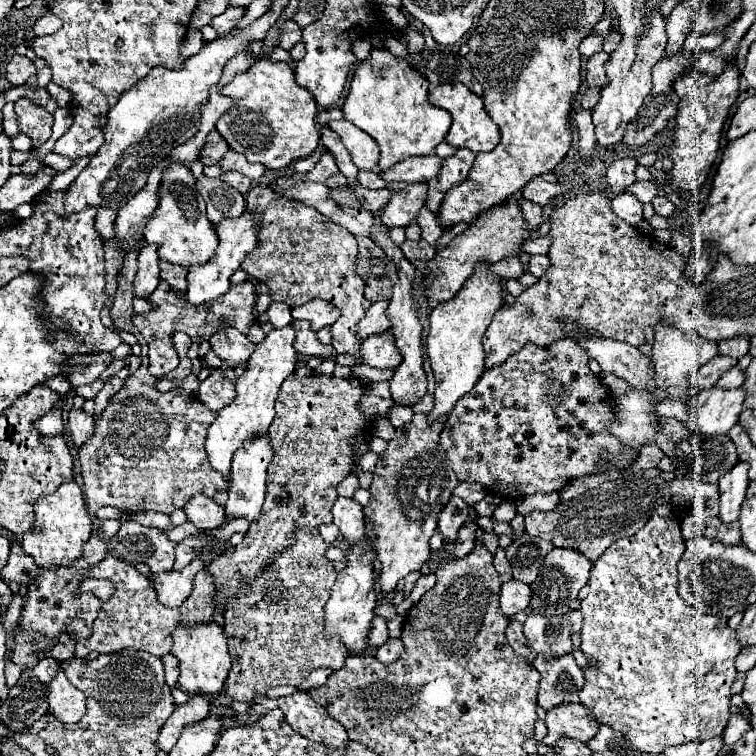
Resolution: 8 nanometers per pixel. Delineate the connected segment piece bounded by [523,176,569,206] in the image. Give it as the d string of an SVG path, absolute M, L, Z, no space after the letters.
M541 176L533 178L525 188L523 188L523 196L539 206L547 206L553 198L567 194L567 186L559 186L559 184L549 184L545 182Z

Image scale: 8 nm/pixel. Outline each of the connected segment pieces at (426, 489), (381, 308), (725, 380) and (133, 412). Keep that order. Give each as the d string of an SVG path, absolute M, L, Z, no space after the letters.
M415 414L413 422L395 430L387 450L377 460L373 484L369 488L371 500L363 512L377 532L375 548L377 558L383 564L383 572L379 574L383 592L393 592L397 582L409 572L421 570L431 554L429 538L437 530L437 516L459 484L445 450L439 448L439 434L445 428L445 422L447 418L429 424L427 414Z
M389 300L373 302L369 310L365 312L365 318L357 324L357 334L361 338L373 336L373 334L385 334L389 330L389 320L387 320L387 304Z
M735 366L729 372L725 372L725 376L717 382L717 386L723 386L723 388L741 388L743 382L745 382L745 370Z
M143 240L141 244L137 242L135 246L129 246L125 264L119 272L119 288L111 306L113 324L137 336L143 348L141 366L123 382L123 388L111 398L101 416L97 416L93 436L79 450L83 494L89 512L99 510L101 506L115 506L123 512L153 510L171 514L173 510L183 508L185 500L193 494L213 496L219 490L231 488L231 480L211 468L205 452L207 428L213 424L217 414L205 408L197 396L191 396L181 388L165 394L155 390L155 382L159 378L149 374L147 344L131 322L131 302L135 296L133 278L141 248Z

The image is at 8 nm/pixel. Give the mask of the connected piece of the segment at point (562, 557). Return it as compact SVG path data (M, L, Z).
M553 548L539 570L539 578L531 584L533 596L531 596L531 610L545 612L545 616L553 614L567 614L569 612L569 602L577 598L577 592L587 584L591 576L593 562L579 550L573 548Z

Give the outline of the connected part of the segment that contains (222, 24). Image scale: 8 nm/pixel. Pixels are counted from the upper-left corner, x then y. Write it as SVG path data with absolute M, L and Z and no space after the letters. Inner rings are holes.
M229 6L221 16L215 16L209 24L213 26L213 30L217 34L227 34L227 32L231 32L237 26L237 22L243 16L245 16L245 8L243 6Z

